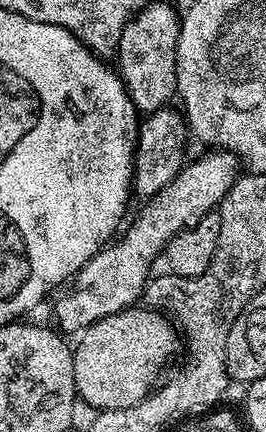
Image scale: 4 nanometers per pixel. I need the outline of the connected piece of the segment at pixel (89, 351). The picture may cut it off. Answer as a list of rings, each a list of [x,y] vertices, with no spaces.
[[[145,305],[126,307],[120,313],[98,319],[77,339],[78,344],[72,347],[74,384],[78,399],[94,407],[95,412],[128,409],[146,398],[159,382],[162,366],[180,351],[178,328],[162,312]]]

